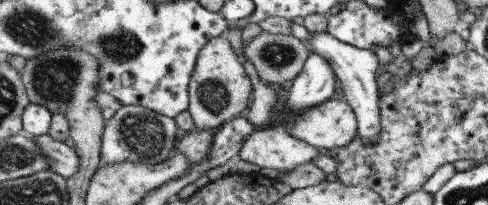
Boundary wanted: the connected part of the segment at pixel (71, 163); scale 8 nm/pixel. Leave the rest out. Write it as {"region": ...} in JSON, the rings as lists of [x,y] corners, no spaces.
{"region":[[[51,133],[42,136],[31,136],[40,146],[42,154],[50,160],[50,169],[69,179],[80,170],[80,158],[74,148],[56,140]]]}

